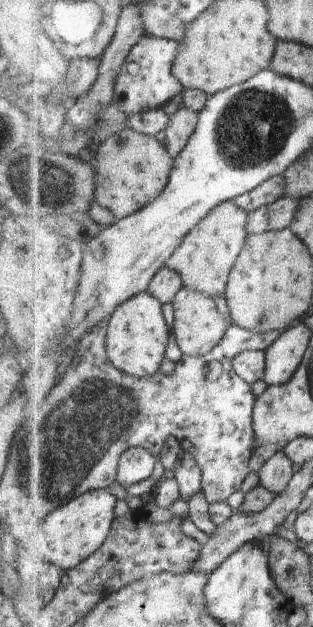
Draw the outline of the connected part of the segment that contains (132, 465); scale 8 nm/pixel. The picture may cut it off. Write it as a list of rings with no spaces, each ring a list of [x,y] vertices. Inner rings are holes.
[[[144,447],[129,448],[119,462],[119,472],[116,481],[128,490],[130,486],[148,480],[154,474],[158,459]]]

